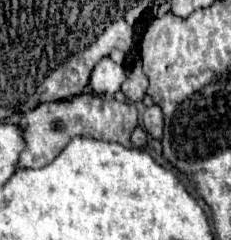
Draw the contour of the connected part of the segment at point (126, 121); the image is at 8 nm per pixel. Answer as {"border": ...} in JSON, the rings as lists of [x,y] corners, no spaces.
{"border":[[[79,94],[69,100],[59,102],[45,102],[39,104],[35,110],[29,110],[23,114],[21,126],[25,126],[25,142],[27,148],[19,156],[21,168],[41,168],[47,166],[61,150],[67,146],[67,142],[75,136],[91,136],[105,142],[117,142],[121,146],[131,148],[131,132],[137,126],[137,108],[133,102],[105,102],[97,94]]]}

